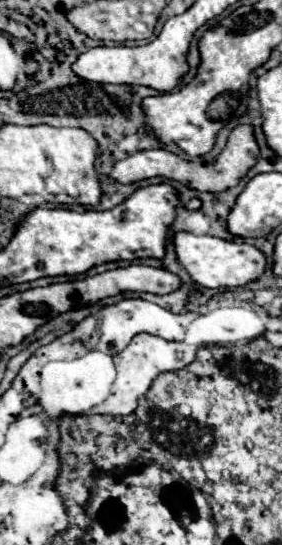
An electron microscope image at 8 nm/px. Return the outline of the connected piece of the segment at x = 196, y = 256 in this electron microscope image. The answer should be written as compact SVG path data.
M177 232L173 236L173 246L177 260L187 270L191 280L205 288L237 288L259 278L265 270L263 252L249 244L227 242L213 236L195 236L191 232Z

